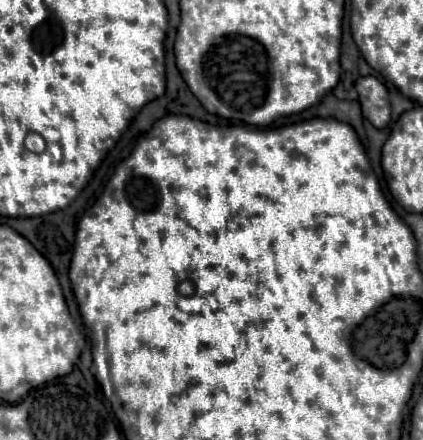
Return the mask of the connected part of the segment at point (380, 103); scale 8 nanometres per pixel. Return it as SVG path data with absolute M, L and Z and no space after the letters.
M366 75L356 81L356 91L362 105L362 115L376 129L384 129L390 121L390 99L384 83L374 75Z

